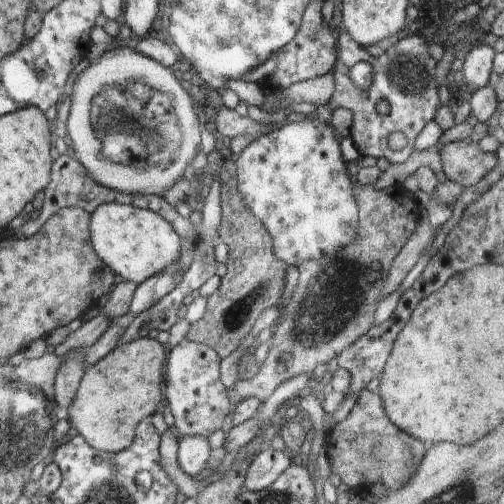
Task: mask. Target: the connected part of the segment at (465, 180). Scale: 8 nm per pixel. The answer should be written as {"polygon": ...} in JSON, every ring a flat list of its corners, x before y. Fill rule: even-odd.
{"polygon":[[470,139,443,145,440,158,447,178,464,187,478,184,497,163,496,153,484,150,480,142]]}

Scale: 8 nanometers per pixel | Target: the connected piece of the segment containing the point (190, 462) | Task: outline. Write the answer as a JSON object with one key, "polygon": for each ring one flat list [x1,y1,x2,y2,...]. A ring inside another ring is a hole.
{"polygon":[[180,436,176,457,180,468,190,476,198,476,208,466,210,458,210,444,208,438,200,436]]}

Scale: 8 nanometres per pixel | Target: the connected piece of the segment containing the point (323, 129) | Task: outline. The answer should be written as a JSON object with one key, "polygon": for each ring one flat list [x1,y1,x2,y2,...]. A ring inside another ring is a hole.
{"polygon":[[302,120,280,124,269,134,252,141,238,158,238,182,241,193,253,214,264,223,272,236,274,254,287,265,297,266,310,258,334,254,350,246,357,237,357,200,352,198,352,182,346,174,346,164,340,154,340,144,334,138,333,127,322,120]]}

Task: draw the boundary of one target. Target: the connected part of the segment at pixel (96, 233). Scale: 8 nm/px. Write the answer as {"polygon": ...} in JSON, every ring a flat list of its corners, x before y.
{"polygon":[[104,203,91,215,89,238,98,258,106,263,120,279,140,284,148,278,160,274,180,255,180,235,176,228,162,215,150,209,125,205,122,203]]}

